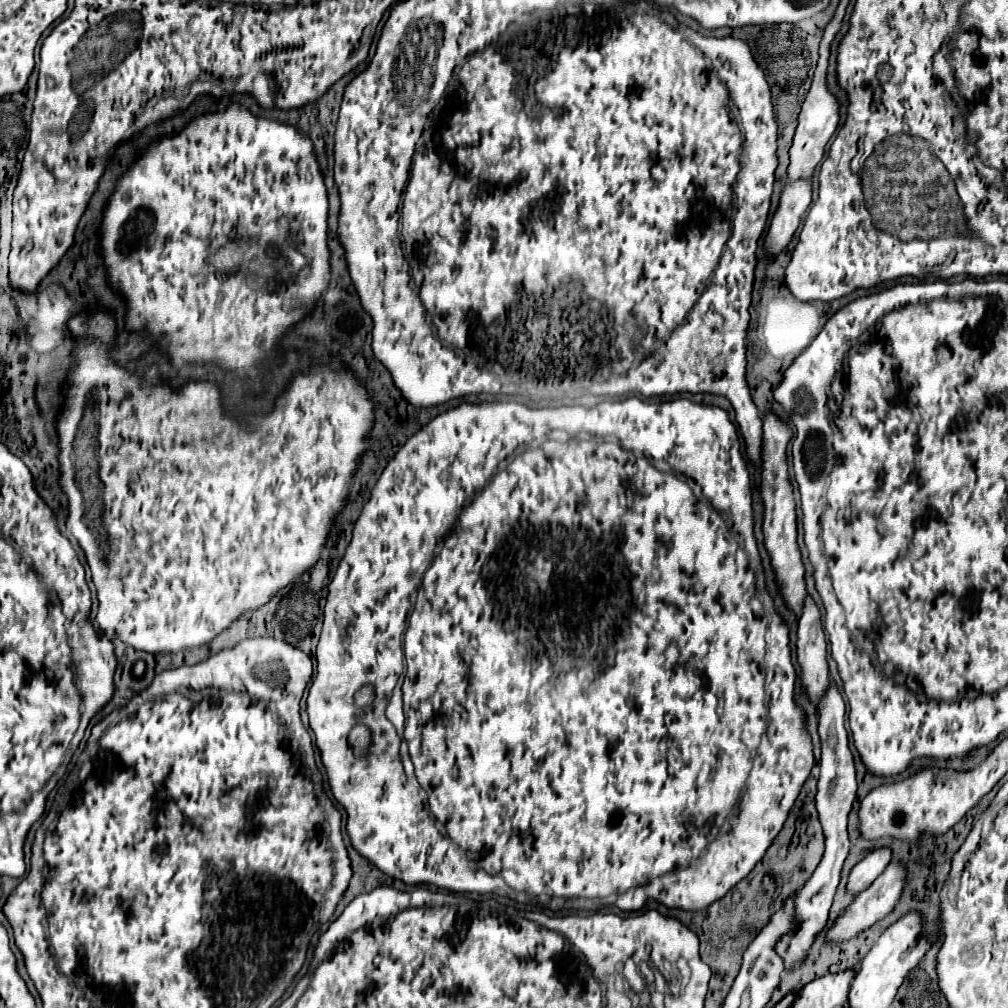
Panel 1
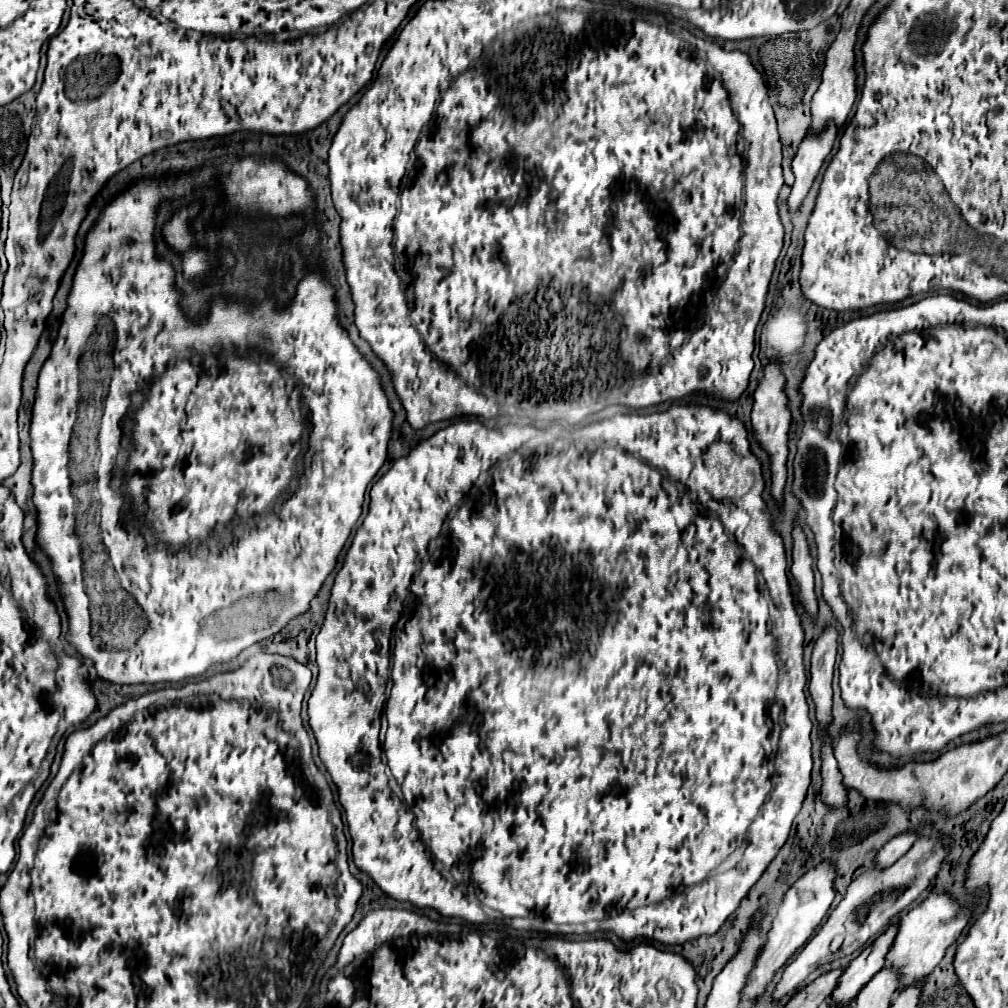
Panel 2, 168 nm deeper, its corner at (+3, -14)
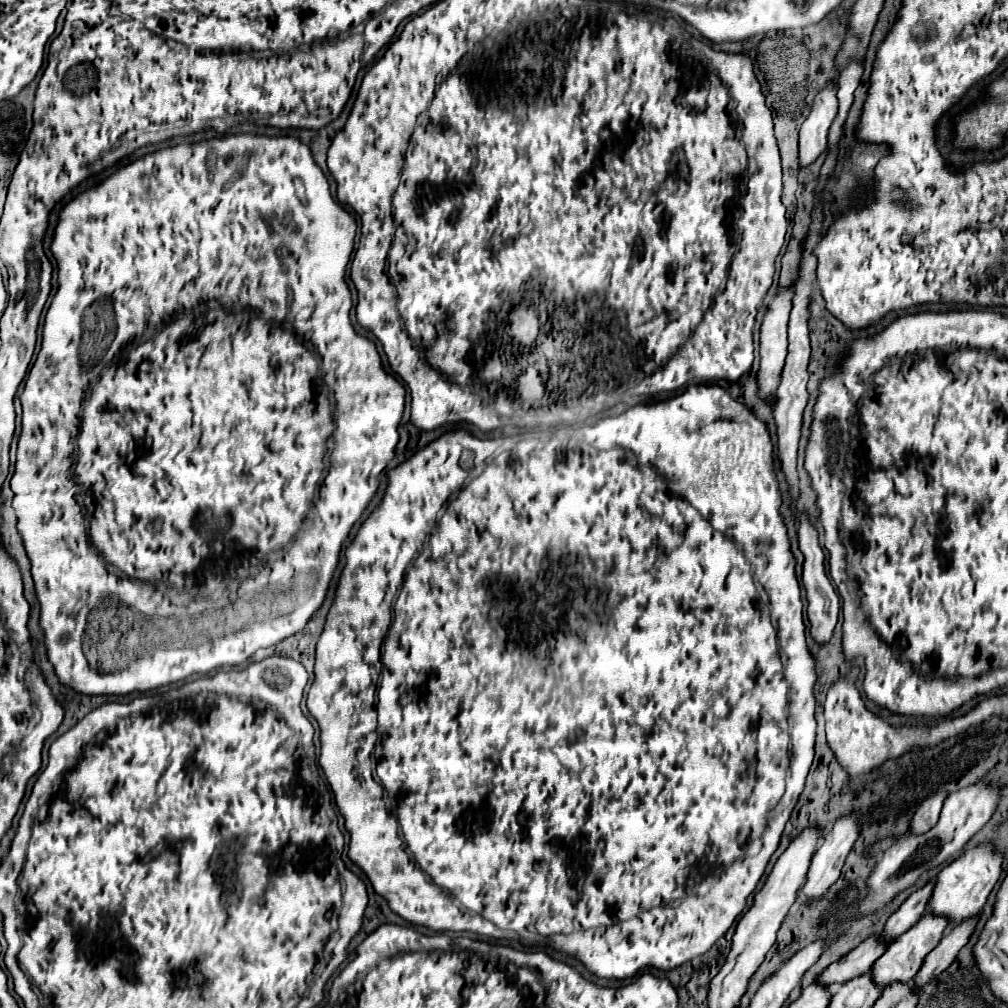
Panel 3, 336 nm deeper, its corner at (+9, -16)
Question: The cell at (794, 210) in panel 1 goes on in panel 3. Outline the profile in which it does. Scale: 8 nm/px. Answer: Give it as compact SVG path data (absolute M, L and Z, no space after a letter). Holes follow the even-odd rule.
M830 80L814 98L814 106L810 116L804 120L800 128L800 168L808 168L828 144L828 128L838 112L836 86Z

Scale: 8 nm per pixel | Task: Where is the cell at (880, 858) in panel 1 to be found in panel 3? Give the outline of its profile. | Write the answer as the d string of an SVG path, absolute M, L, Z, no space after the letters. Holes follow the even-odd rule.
M936 792L932 794L928 800L924 800L920 804L920 808L916 810L914 818L912 818L912 824L910 824L910 832L918 832L918 834L924 834L928 832L936 822L938 822L938 816L940 816L940 810L942 810L942 804L946 800L946 792Z

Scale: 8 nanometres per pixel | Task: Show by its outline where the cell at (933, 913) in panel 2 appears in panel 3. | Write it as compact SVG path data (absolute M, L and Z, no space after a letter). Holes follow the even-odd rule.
M984 842L984 844L978 844L978 846L970 848L970 850L966 850L964 854L960 854L954 862L950 862L938 874L934 894L932 894L926 910L934 912L934 914L950 916L952 926L956 926L962 920L974 916L976 912L982 910L982 906L986 904L992 888L1000 880L1002 864L1004 864L1004 856L1000 854L1000 850L998 850L998 846L994 842Z

